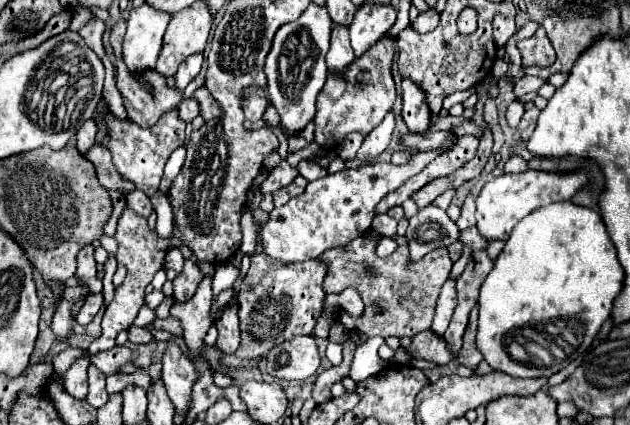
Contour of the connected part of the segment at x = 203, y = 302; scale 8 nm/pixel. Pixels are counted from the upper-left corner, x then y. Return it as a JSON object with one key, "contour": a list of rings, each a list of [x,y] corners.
{"contour":[[[206,276],[198,285],[192,300],[184,300],[184,304],[174,300],[170,309],[172,318],[180,320],[180,324],[182,324],[184,340],[192,352],[192,358],[200,356],[200,350],[204,346],[204,336],[206,336],[208,328],[212,326],[212,320],[208,316],[210,302],[212,302],[211,285],[212,276]]]}

